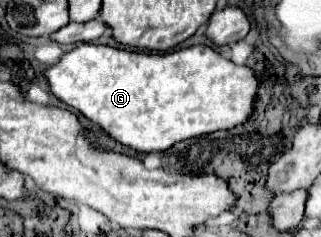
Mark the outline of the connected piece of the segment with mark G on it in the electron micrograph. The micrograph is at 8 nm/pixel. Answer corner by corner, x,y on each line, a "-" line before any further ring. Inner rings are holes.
80,44
64,54
56,64
48,66
44,76
48,80
50,92
58,100
86,116
114,142
142,154
164,152
180,140
234,128
234,124
244,124
250,118
258,90
258,80
250,68
236,66
210,46
202,44
166,54
126,52
100,44

